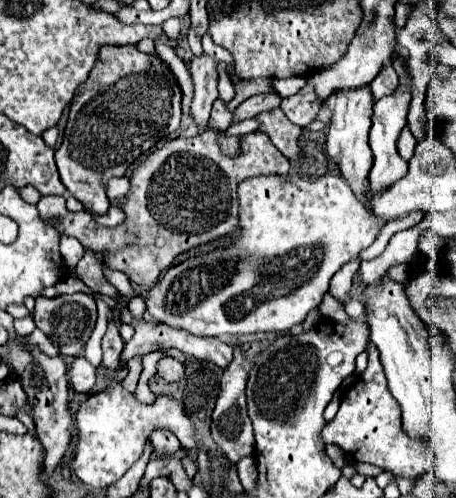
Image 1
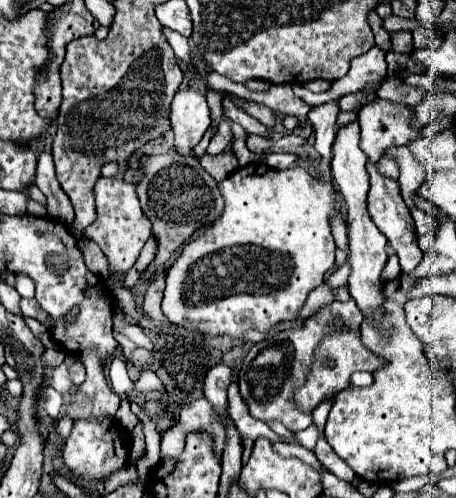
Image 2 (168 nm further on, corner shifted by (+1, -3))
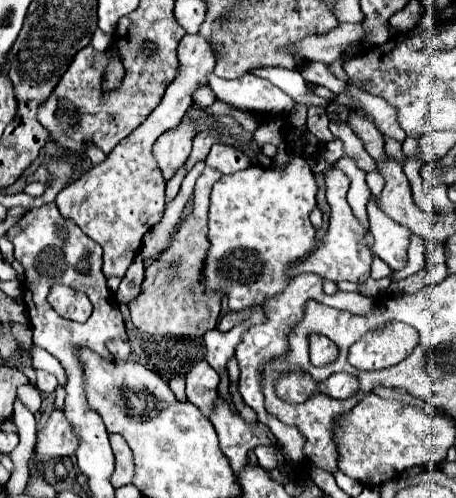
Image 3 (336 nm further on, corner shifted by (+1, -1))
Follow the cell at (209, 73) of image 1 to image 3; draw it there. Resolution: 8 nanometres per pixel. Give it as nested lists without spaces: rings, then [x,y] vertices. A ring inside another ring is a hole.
[[[185,117],[177,129],[167,131],[161,135],[161,139],[153,145],[153,157],[157,161],[157,167],[165,181],[169,181],[179,167],[185,165],[189,153],[191,153],[191,141],[195,137],[195,121]]]

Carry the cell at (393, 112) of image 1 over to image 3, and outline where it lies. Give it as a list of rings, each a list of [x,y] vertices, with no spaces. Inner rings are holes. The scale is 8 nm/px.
[[[371,197],[367,205],[369,223],[371,223],[371,235],[373,245],[371,251],[383,259],[393,271],[403,269],[407,263],[407,245],[409,245],[409,231],[401,227],[399,223],[393,223],[375,203],[375,197]]]

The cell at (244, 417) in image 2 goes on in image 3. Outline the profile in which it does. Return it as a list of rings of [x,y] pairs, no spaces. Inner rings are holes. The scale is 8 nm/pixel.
[[[253,307],[251,313],[249,313],[249,317],[247,317],[245,321],[237,323],[231,331],[227,331],[227,333],[221,333],[221,331],[217,331],[217,329],[207,331],[207,333],[203,335],[205,349],[207,349],[205,361],[207,361],[215,371],[219,371],[219,373],[221,373],[221,371],[227,371],[227,361],[229,361],[229,357],[235,353],[235,347],[239,345],[241,335],[243,335],[249,327],[253,327],[253,325],[257,325],[257,323],[263,323],[263,321],[265,321],[265,317],[263,317],[263,313],[261,313],[261,307]]]

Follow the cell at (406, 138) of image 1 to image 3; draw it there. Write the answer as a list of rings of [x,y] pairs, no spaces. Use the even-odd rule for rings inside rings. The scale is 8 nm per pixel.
[[[375,171],[375,173],[367,175],[367,185],[369,185],[371,195],[379,195],[383,191],[383,187],[385,187],[385,179],[381,177],[379,171]]]

